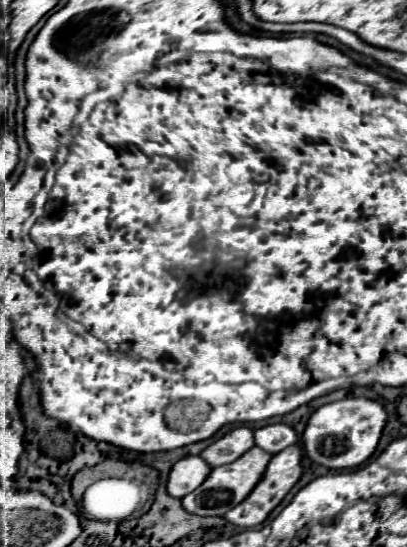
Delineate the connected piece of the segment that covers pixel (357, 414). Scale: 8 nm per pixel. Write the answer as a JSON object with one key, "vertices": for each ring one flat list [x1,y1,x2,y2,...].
{"vertices":[[349,397,343,401,327,403,311,415,303,431,305,451,311,461,325,465,329,469,357,467,365,463,375,451,387,419,389,419,389,413,383,407,383,403,367,397]]}

